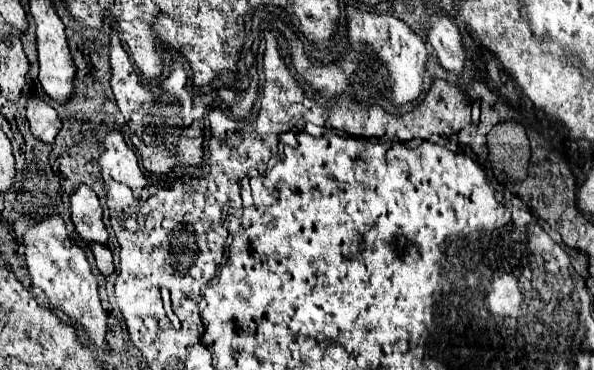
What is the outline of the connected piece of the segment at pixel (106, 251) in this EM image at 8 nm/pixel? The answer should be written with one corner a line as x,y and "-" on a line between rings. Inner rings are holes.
89,243
89,249
93,251
95,255
95,263
97,263
97,269
107,277
113,273
113,257
111,257
111,249
103,243

